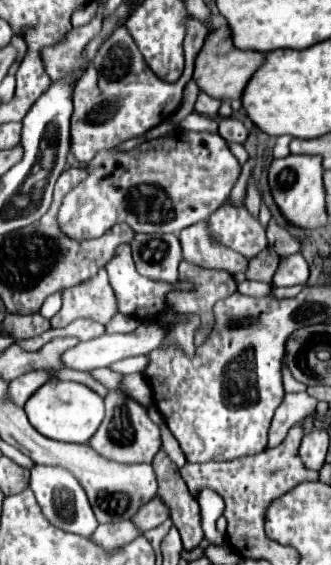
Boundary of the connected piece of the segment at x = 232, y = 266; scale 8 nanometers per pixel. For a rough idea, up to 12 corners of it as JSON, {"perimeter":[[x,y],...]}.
{"perimeter":[[205,222],[183,230],[183,260],[199,268],[243,274],[241,254],[209,246]]}

